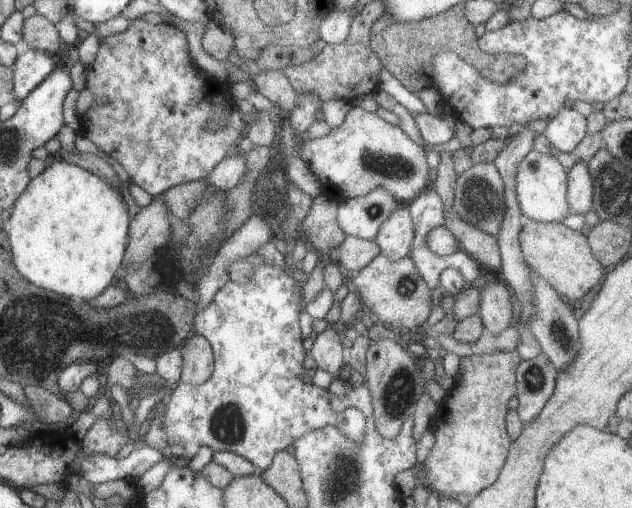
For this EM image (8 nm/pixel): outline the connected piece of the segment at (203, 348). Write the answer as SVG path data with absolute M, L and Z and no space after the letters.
M194 333L182 343L180 351L183 357L181 381L184 385L199 386L206 383L215 368L210 342Z

